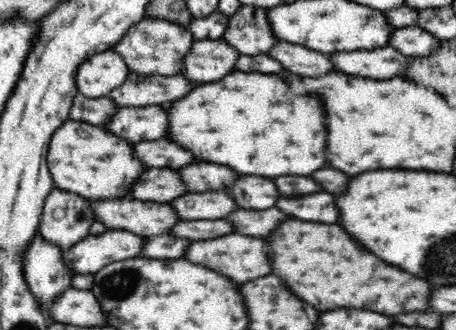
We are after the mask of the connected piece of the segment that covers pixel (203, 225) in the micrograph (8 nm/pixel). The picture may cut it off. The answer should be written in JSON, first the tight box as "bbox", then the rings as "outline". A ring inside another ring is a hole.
{"bbox":[170,220,236,242],"outline":[[[192,220],[176,224],[170,234],[198,242],[198,240],[216,240],[228,234],[236,234],[236,230],[230,220]]]}

